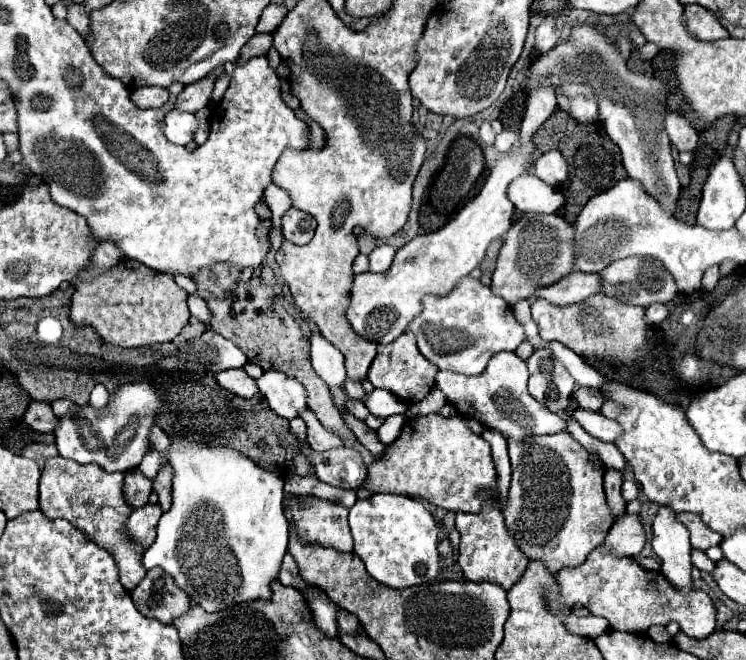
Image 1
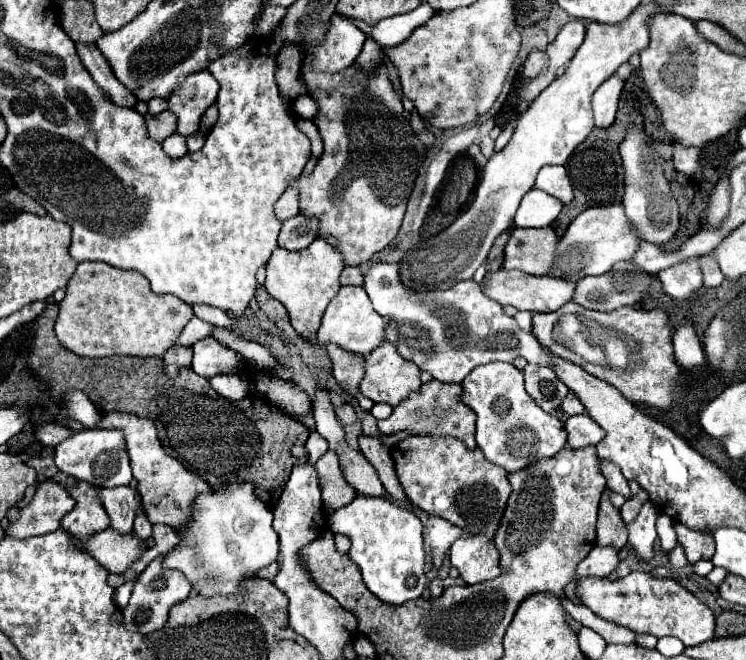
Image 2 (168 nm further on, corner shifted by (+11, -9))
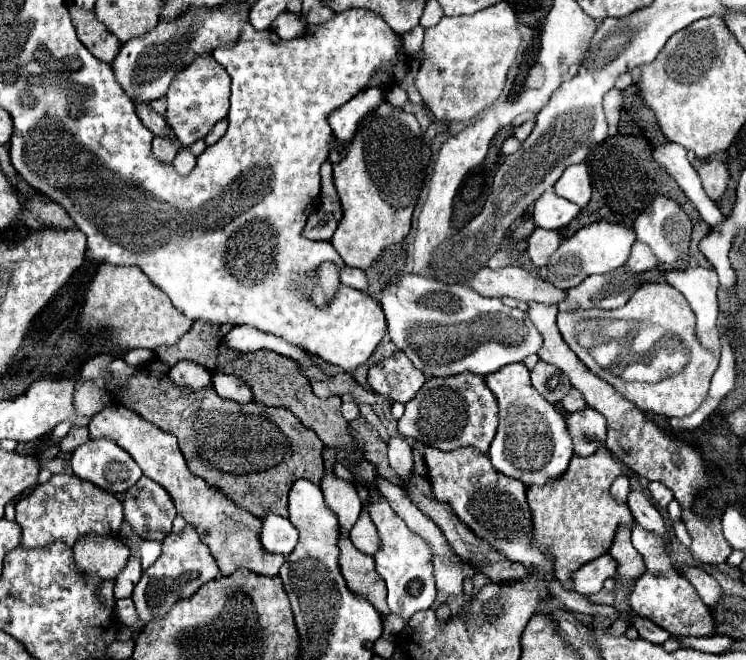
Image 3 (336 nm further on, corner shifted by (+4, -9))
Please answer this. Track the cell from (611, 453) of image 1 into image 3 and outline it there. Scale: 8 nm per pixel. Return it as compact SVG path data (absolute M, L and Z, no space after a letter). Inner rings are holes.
M631 491L627 505L629 505L629 509L631 509L635 521L637 521L643 529L653 531L653 533L661 535L661 537L667 541L667 529L665 529L663 517L659 515L659 511L651 505L651 501L649 501L641 491L639 491L639 493L637 493L637 491Z

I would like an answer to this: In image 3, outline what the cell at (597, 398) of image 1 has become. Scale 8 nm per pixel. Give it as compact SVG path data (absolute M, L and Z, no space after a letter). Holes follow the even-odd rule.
M571 389L571 391L567 393L567 397L561 401L561 405L563 405L563 407L565 407L565 411L569 411L569 413L583 411L583 409L587 407L587 403L585 403L583 395L581 395L577 389Z

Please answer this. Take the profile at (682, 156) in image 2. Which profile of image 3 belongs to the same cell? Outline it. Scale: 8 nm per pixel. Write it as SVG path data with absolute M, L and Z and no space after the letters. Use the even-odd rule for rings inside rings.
M697 161L695 169L701 177L705 193L713 201L717 201L725 193L725 187L729 181L729 173L727 173L725 163L721 163L721 161Z

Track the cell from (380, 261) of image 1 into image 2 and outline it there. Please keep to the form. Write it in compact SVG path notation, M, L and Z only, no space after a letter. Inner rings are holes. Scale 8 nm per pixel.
M374 263L372 269L368 271L368 275L364 277L364 289L366 289L374 309L380 315L390 319L390 323L386 327L384 341L392 343L404 359L414 361L422 371L428 371L438 381L462 383L464 377L478 365L492 363L492 361L512 363L516 357L524 357L530 363L538 363L538 365L550 365L550 357L540 347L538 339L532 333L522 331L518 327L516 319L508 317L502 311L502 305L496 303L494 299L486 297L482 293L480 285L472 279L460 281L446 291L418 291L416 293L414 289L406 287L400 281L400 267L396 263Z

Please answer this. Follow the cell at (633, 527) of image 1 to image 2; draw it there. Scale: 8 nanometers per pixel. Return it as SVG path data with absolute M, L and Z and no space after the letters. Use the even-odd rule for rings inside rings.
M596 545L586 559L582 559L576 567L576 581L584 577L606 577L610 575L620 561L620 555L612 547Z

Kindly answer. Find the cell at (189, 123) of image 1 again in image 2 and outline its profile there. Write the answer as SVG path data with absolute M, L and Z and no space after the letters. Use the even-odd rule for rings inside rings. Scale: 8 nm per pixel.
M174 133L172 137L168 137L168 141L164 141L164 151L168 157L184 157L188 153L188 147L186 147L186 139L180 137L178 133Z

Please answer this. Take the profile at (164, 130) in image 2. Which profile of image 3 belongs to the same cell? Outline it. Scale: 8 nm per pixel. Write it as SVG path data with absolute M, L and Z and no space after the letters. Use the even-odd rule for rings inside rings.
M155 137L153 139L153 153L161 161L173 161L175 153L179 151L179 141L171 141L171 137Z

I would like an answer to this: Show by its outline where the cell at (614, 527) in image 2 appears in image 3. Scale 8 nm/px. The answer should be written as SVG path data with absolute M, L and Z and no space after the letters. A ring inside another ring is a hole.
M625 525L617 529L613 545L609 549L609 555L617 561L617 575L615 577L621 579L623 583L637 579L645 569L643 557L631 545L631 529L627 529Z

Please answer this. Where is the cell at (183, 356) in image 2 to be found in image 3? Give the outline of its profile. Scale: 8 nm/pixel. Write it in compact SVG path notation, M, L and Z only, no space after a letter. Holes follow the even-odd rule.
M179 361L169 369L169 377L185 391L199 391L211 385L211 373L195 361Z

